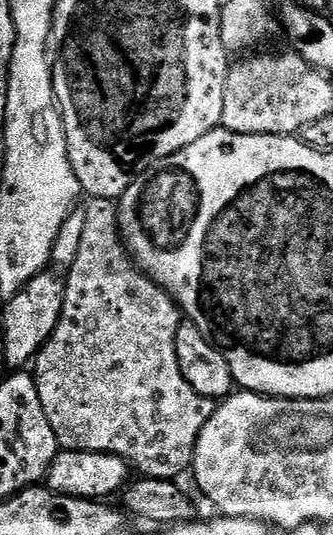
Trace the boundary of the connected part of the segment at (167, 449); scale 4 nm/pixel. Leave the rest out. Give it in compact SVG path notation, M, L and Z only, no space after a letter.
M89 199L84 204L87 213L87 222L83 238L79 245L79 253L75 253L75 261L68 264L67 278L65 279L65 300L63 313L59 317L59 325L55 325L55 333L43 345L35 360L35 378L39 389L39 401L43 405L43 413L51 425L57 438L57 445L63 451L98 451L108 455L118 455L125 460L134 472L150 479L176 480L190 470L193 462L193 450L199 441L199 433L203 433L203 425L207 425L215 410L214 400L201 396L187 383L187 379L180 372L179 361L176 359L176 333L183 322L182 312L174 298L164 287L157 286L150 276L146 275L131 258L121 238L121 221L119 207L111 199Z

